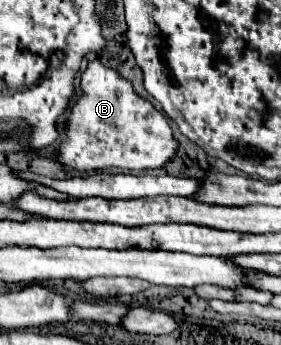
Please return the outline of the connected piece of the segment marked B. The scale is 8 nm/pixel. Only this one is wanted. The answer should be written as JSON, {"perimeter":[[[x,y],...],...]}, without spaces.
{"perimeter":[[[99,59],[89,61],[81,73],[83,95],[71,107],[71,115],[63,127],[63,141],[57,147],[57,163],[71,171],[97,169],[159,169],[175,159],[179,141],[175,139],[167,119],[139,97],[133,85],[119,75],[117,69],[105,67]]]}

